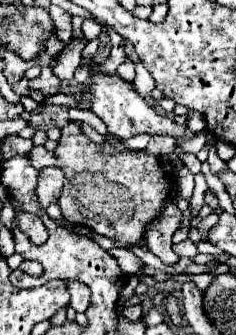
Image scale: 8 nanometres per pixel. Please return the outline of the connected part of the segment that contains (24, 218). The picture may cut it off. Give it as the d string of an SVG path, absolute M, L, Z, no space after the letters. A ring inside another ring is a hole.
M19 213L17 221L21 225L21 231L31 239L33 245L43 245L47 241L47 229L39 217L33 217L31 213Z

